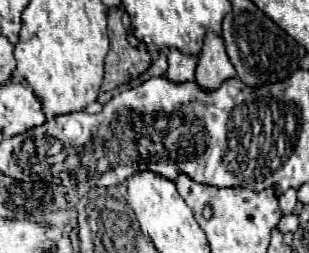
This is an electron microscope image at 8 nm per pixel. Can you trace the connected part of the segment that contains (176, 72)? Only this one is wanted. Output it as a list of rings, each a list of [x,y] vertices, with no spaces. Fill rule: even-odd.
[[[169,50],[169,70],[165,76],[171,82],[187,82],[195,78],[195,66],[197,58],[185,56],[179,50]]]

